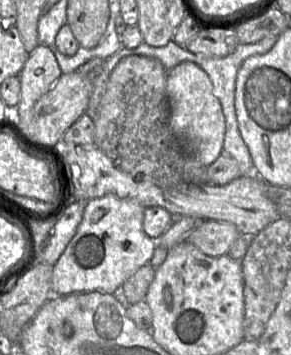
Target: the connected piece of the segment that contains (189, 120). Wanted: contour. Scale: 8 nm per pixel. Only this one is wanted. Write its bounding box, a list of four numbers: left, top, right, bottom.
[166,61,226,165]

